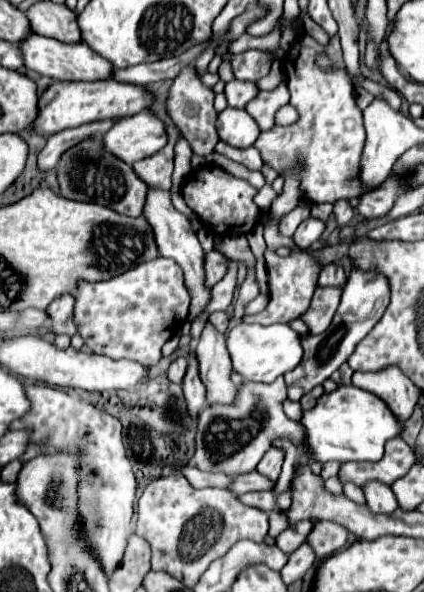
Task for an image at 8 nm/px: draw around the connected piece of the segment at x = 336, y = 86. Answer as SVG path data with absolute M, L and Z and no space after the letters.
M306 34L300 36L298 42L294 42L290 52L286 54L284 74L288 78L288 88L292 94L290 104L298 110L298 120L286 128L272 128L268 132L262 132L254 144L262 154L262 162L274 168L278 176L284 176L286 172L290 172L298 162L302 164L300 192L302 192L302 198L306 198L310 204L336 202L340 198L358 198L362 192L366 192L366 188L362 188L362 182L360 182L360 156L362 156L362 144L366 140L366 134L362 126L362 110L356 104L354 84L344 72L320 70L314 62L318 52L326 52L330 58L342 58L338 36L334 36L328 46L320 46L314 38Z

